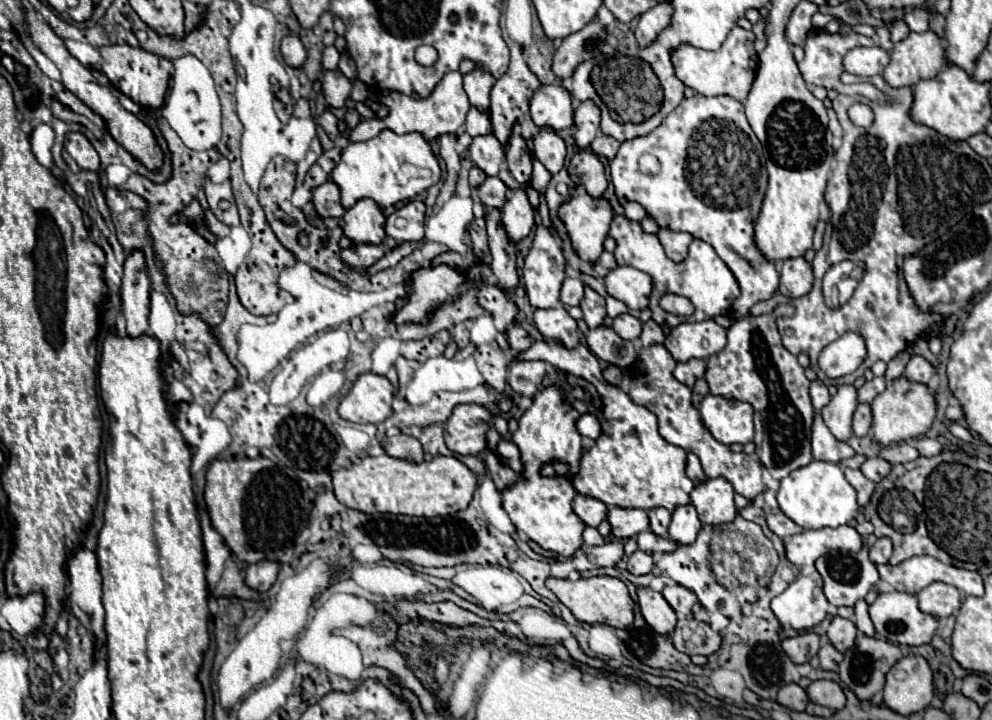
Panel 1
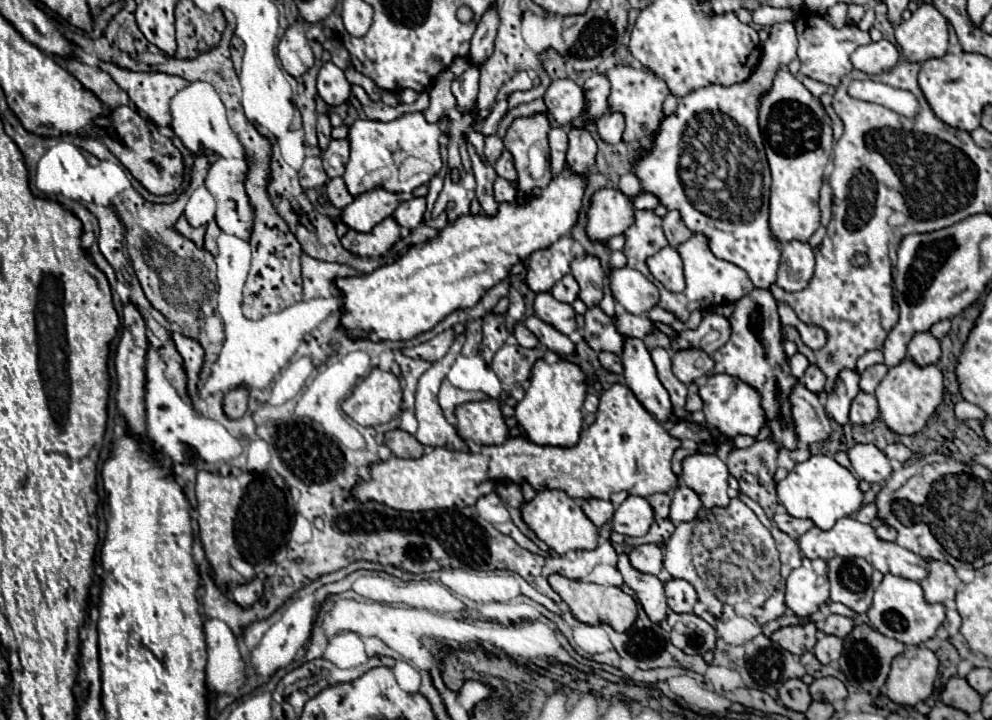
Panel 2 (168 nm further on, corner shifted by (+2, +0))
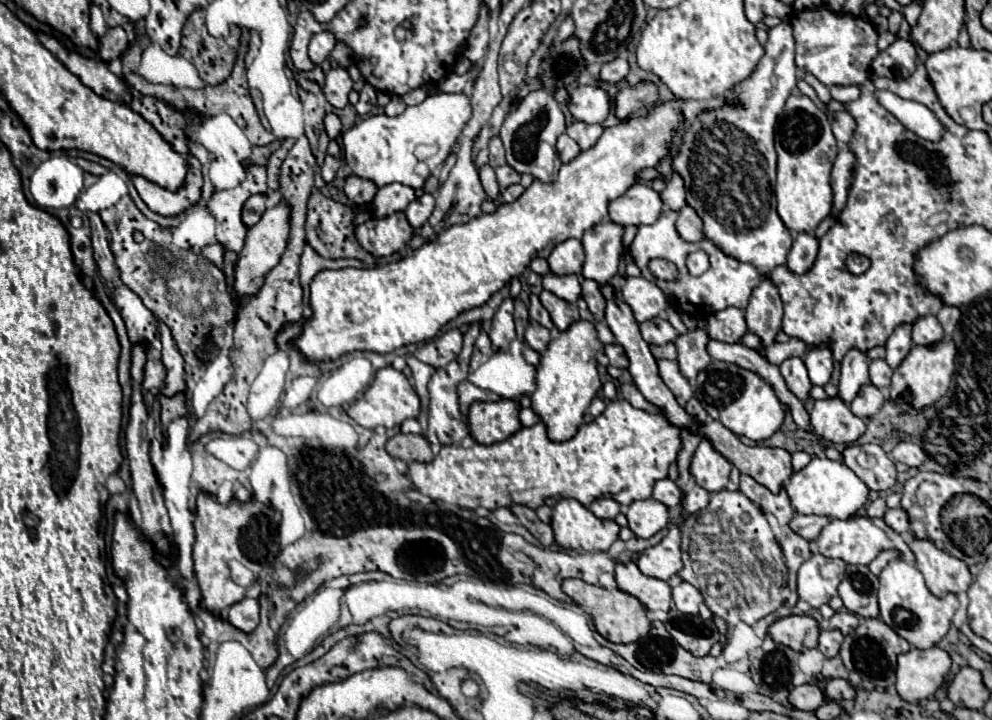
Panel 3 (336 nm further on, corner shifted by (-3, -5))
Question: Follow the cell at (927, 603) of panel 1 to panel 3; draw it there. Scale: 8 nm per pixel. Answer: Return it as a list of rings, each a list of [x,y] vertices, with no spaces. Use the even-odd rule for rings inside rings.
[[[912,537],[908,547],[916,557],[916,567],[924,575],[926,587],[936,597],[944,597],[946,593],[962,593],[970,587],[972,575],[964,561],[936,549],[936,545],[928,539]]]

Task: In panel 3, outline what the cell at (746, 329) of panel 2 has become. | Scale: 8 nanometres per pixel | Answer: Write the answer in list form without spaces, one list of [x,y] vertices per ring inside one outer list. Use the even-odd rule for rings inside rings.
[[[762,277],[760,285],[752,291],[746,307],[748,331],[754,331],[764,343],[774,343],[782,321],[782,301],[770,277]]]

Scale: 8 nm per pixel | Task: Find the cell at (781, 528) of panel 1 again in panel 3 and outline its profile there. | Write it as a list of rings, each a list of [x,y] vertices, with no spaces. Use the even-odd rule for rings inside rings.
[[[796,513],[794,519],[792,519],[792,523],[790,523],[790,527],[798,535],[802,535],[804,539],[814,541],[814,539],[818,539],[820,531],[828,525],[828,521],[830,519],[824,517],[824,515],[800,515],[800,513]]]

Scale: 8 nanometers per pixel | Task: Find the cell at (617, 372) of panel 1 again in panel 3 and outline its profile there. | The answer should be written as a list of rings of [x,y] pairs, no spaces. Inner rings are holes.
[[[612,343],[612,345],[606,345],[604,353],[608,355],[608,359],[610,359],[610,365],[614,365],[614,367],[620,367],[620,369],[626,369],[626,367],[628,367],[628,357],[626,357],[624,349],[620,349],[620,345],[616,345],[616,343]]]

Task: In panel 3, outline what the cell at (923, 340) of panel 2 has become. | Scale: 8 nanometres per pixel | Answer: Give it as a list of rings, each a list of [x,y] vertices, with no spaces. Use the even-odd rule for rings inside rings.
[[[934,315],[918,317],[912,323],[912,341],[916,345],[932,345],[932,343],[940,341],[942,337],[944,337],[942,325],[938,323],[938,319]]]

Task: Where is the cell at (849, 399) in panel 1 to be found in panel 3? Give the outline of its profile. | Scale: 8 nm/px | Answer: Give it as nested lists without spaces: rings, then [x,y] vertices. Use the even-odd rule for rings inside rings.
[[[850,349],[842,359],[842,375],[838,385],[838,395],[842,401],[850,403],[862,385],[866,385],[868,379],[868,365],[870,359],[866,353],[860,353],[860,349]]]

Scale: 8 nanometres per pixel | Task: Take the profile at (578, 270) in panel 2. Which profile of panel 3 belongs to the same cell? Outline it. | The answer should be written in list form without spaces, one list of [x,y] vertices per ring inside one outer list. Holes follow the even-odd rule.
[[[614,221],[596,223],[582,237],[582,245],[586,251],[586,261],[582,267],[582,275],[588,279],[606,285],[608,279],[616,275],[618,261],[622,255],[622,233],[624,225],[616,225]]]

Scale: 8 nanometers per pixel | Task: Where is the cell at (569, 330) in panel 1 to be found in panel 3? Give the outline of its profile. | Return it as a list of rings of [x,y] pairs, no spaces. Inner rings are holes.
[[[546,289],[540,293],[540,301],[542,301],[542,305],[548,309],[548,313],[550,313],[550,317],[552,317],[552,323],[560,329],[560,331],[564,331],[572,321],[574,321],[574,317],[570,315],[570,311],[568,311],[568,301],[560,301],[560,297],[556,297],[554,293],[548,293]]]

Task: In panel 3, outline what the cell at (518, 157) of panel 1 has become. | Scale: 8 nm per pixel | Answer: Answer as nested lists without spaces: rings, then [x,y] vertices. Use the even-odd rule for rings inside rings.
[[[510,165],[498,167],[496,169],[496,177],[498,177],[498,183],[500,183],[500,191],[504,191],[512,183],[520,183],[520,175]]]

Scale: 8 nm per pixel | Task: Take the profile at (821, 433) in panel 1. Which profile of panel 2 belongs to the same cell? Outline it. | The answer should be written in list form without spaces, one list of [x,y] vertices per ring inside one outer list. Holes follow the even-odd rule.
[[[797,384],[793,394],[793,416],[795,416],[795,430],[801,444],[815,444],[825,442],[831,438],[833,428],[825,414],[825,408],[819,404],[819,398],[809,392],[803,384]]]

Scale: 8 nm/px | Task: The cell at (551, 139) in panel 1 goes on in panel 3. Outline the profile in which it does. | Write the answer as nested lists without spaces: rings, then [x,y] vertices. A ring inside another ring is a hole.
[[[562,133],[562,135],[558,137],[556,151],[558,151],[562,163],[568,163],[570,159],[574,159],[574,157],[580,153],[580,147],[578,147],[578,143],[576,143],[574,139],[570,139],[566,133]]]

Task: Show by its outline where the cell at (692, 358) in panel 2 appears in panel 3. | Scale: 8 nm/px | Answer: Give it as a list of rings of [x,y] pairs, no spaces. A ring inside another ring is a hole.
[[[696,327],[676,337],[674,345],[678,347],[678,365],[680,365],[680,373],[686,379],[694,379],[702,369],[708,367],[710,363],[710,355],[706,351],[708,341],[710,337],[704,327]]]

